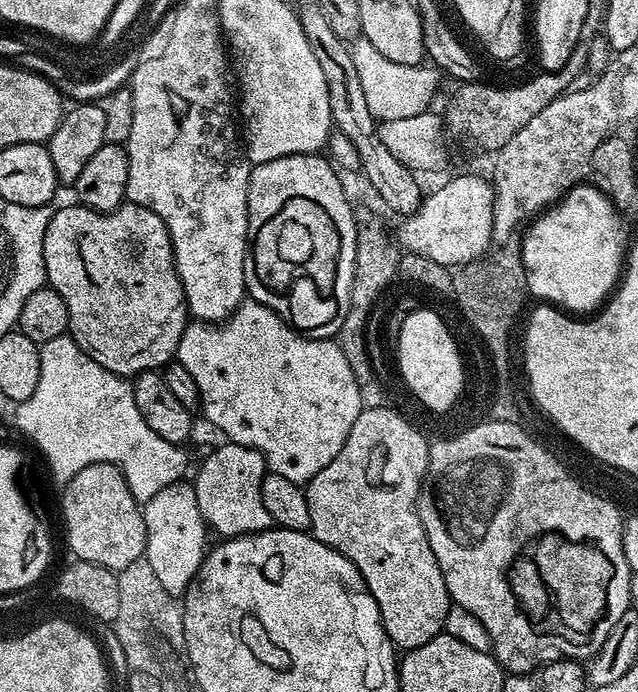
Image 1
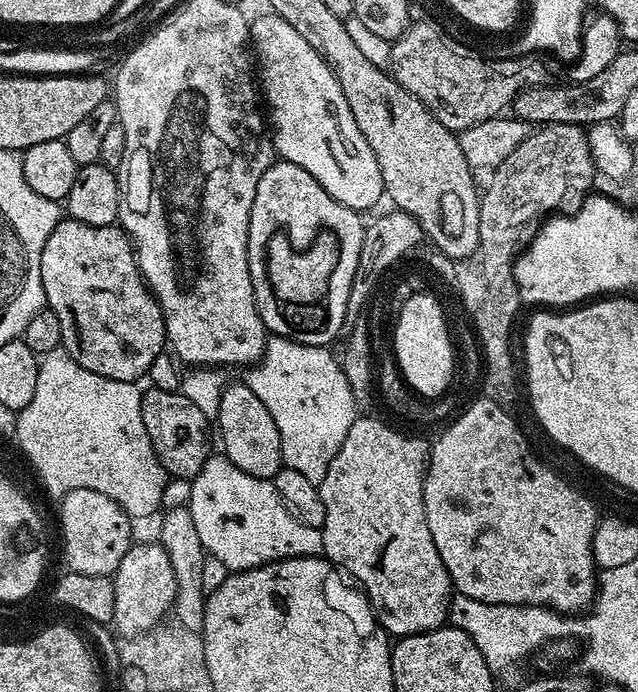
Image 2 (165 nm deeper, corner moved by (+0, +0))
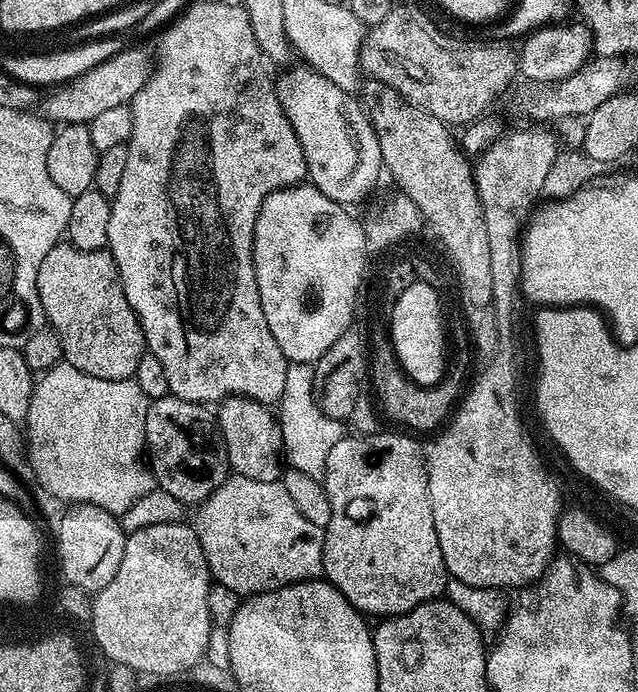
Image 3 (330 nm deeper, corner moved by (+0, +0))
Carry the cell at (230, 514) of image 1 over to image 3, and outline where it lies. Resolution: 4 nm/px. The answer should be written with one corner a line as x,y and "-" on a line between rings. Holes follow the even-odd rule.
238,474
229,475
222,486
197,507
193,528
196,537
202,543
208,568
213,581
224,586
242,598
270,590
280,589
284,585
298,581
319,579
324,573
324,529
309,522
294,507
290,494
281,479
270,482
256,482
252,478
243,478

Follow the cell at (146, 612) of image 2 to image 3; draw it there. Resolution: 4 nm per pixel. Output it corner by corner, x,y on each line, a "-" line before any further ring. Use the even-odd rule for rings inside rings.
191,523
159,524
129,532
124,541
122,562
118,562
114,578
110,578
91,601
90,635
112,664
130,666
137,674
176,676
187,668
195,669
205,659
214,627
212,604
208,601
212,588
214,581
206,555

